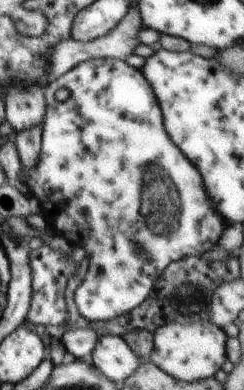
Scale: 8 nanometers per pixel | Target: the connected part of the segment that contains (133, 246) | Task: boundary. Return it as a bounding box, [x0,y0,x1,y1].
[20,59,226,322]

